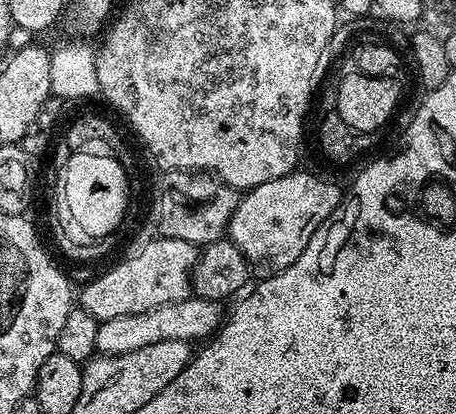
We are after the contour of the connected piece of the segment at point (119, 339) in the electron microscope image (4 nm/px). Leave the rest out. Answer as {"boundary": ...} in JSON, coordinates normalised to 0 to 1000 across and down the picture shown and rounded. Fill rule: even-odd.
{"boundary":[[[419,713],[410,722],[344,739],[342,746],[329,746],[318,756],[221,773],[215,783],[211,814],[213,850],[226,857],[270,857],[296,843],[311,843],[322,833],[338,833],[349,824],[404,821],[414,829],[430,829],[434,819],[454,821],[461,812],[467,812],[489,778],[491,749],[487,751],[485,742],[489,739],[480,725],[458,725]]]}

